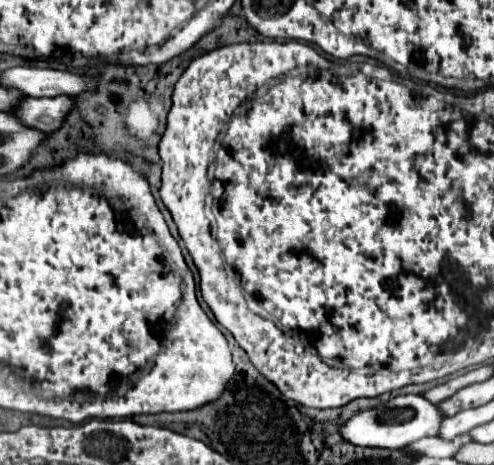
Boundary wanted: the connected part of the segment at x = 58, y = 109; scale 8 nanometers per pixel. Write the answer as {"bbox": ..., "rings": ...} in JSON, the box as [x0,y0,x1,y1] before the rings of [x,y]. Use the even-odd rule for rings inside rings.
{"bbox":[14,94,76,132],"rings":[[[66,94],[56,98],[26,98],[14,114],[22,118],[28,126],[34,126],[42,132],[56,132],[62,128],[62,124],[68,118],[68,112],[74,110],[76,98],[70,98]]]}

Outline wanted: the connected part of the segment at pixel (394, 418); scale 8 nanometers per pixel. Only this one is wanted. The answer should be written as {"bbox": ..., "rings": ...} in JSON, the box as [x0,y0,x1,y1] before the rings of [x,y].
{"bbox":[340,396,444,448],"rings":[[[396,396],[390,398],[384,406],[362,410],[356,416],[352,416],[342,428],[340,434],[356,444],[356,446],[372,446],[372,448],[404,448],[406,444],[412,444],[414,440],[426,438],[426,436],[438,436],[438,428],[444,420],[444,414],[438,412],[436,404],[426,400],[424,396]]]}

